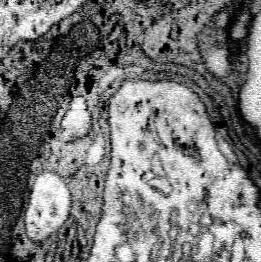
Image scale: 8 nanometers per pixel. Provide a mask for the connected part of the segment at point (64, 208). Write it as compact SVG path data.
M56 172L36 176L24 214L25 230L32 242L42 242L58 232L70 216L70 190Z

